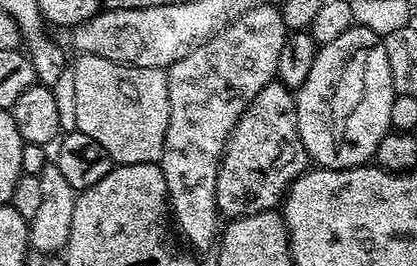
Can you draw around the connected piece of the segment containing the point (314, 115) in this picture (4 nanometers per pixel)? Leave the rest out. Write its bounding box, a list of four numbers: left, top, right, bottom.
[296,26,394,168]

